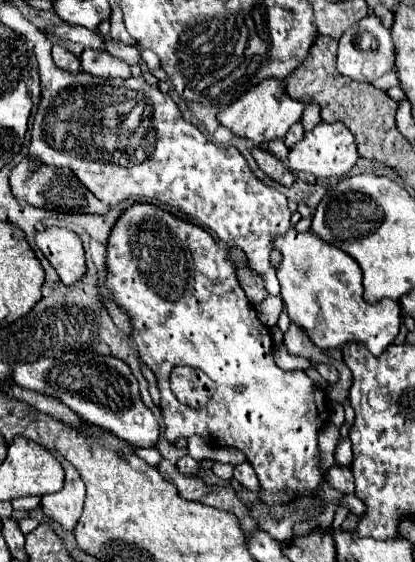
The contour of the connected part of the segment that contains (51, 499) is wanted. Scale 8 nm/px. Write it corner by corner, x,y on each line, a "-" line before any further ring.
56,452
54,456
62,462
62,468
66,472
66,480
64,480
64,488
60,492
42,496
42,510
48,518
60,522
62,528
74,530
74,526
82,514
86,486
80,478
78,470
68,460
64,460
64,456
60,456
60,452

